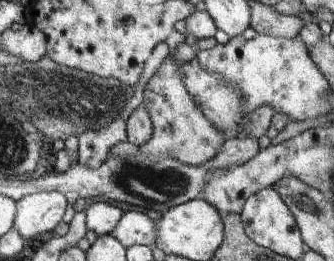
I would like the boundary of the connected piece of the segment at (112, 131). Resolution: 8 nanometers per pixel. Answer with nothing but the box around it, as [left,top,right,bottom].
[78,119,127,169]

